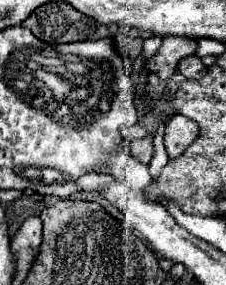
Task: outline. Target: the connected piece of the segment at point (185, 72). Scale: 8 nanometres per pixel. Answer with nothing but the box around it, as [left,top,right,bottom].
[177,55,207,79]

